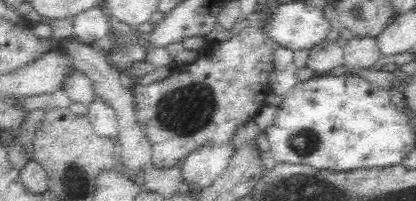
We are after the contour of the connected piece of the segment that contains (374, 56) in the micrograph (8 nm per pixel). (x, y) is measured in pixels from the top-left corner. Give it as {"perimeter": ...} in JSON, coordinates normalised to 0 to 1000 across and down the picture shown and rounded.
{"perimeter":[[[851,184],[825,239],[829,323],[839,338],[887,343],[921,279],[904,184]]]}

